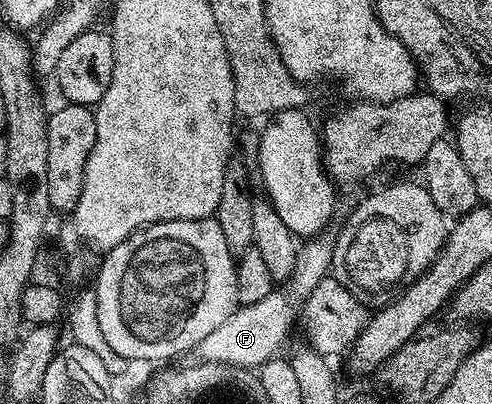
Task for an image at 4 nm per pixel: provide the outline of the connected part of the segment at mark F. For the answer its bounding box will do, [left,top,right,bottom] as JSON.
[196,292,296,368]

